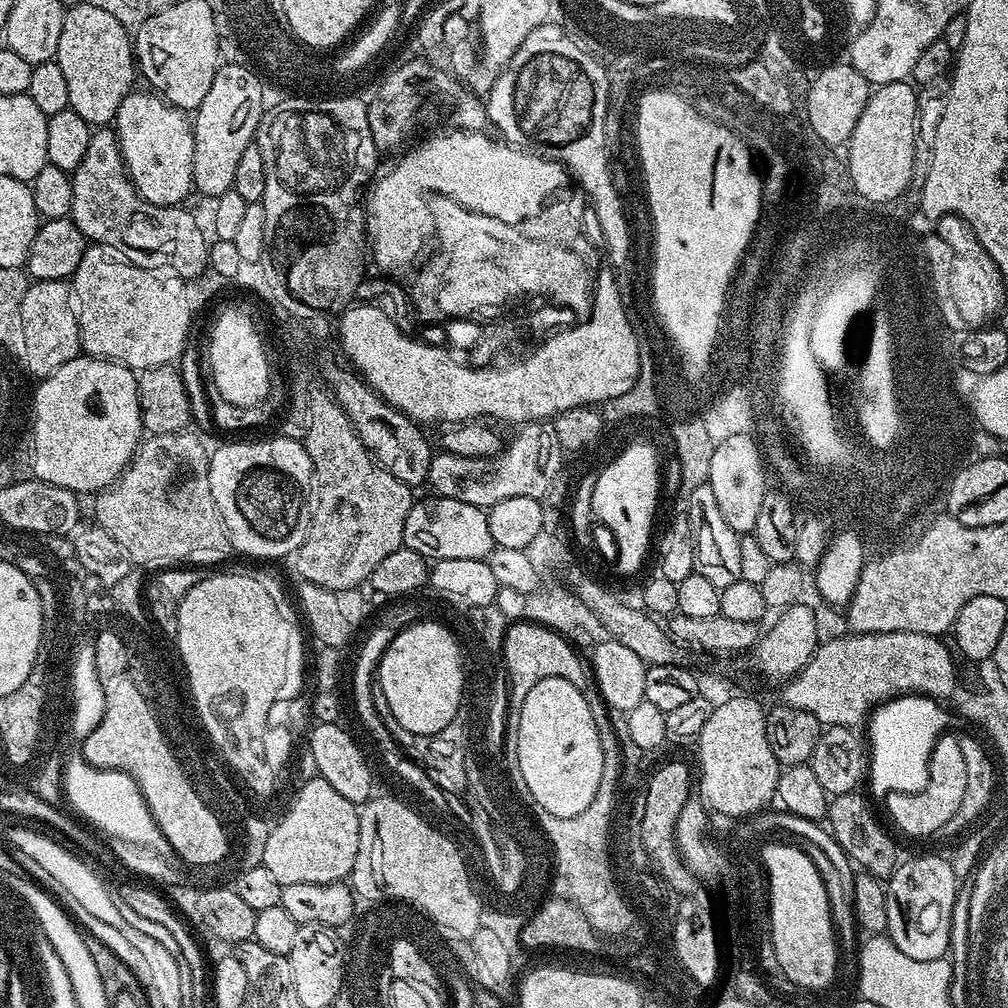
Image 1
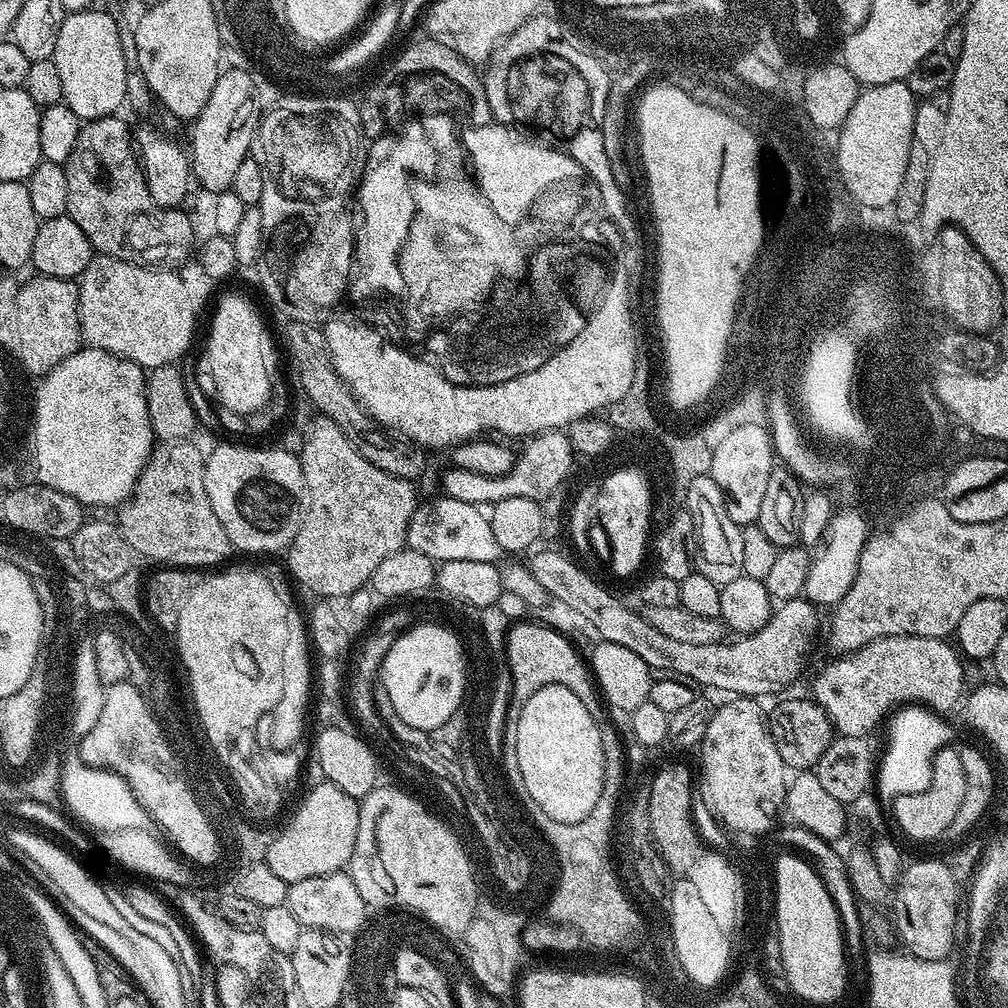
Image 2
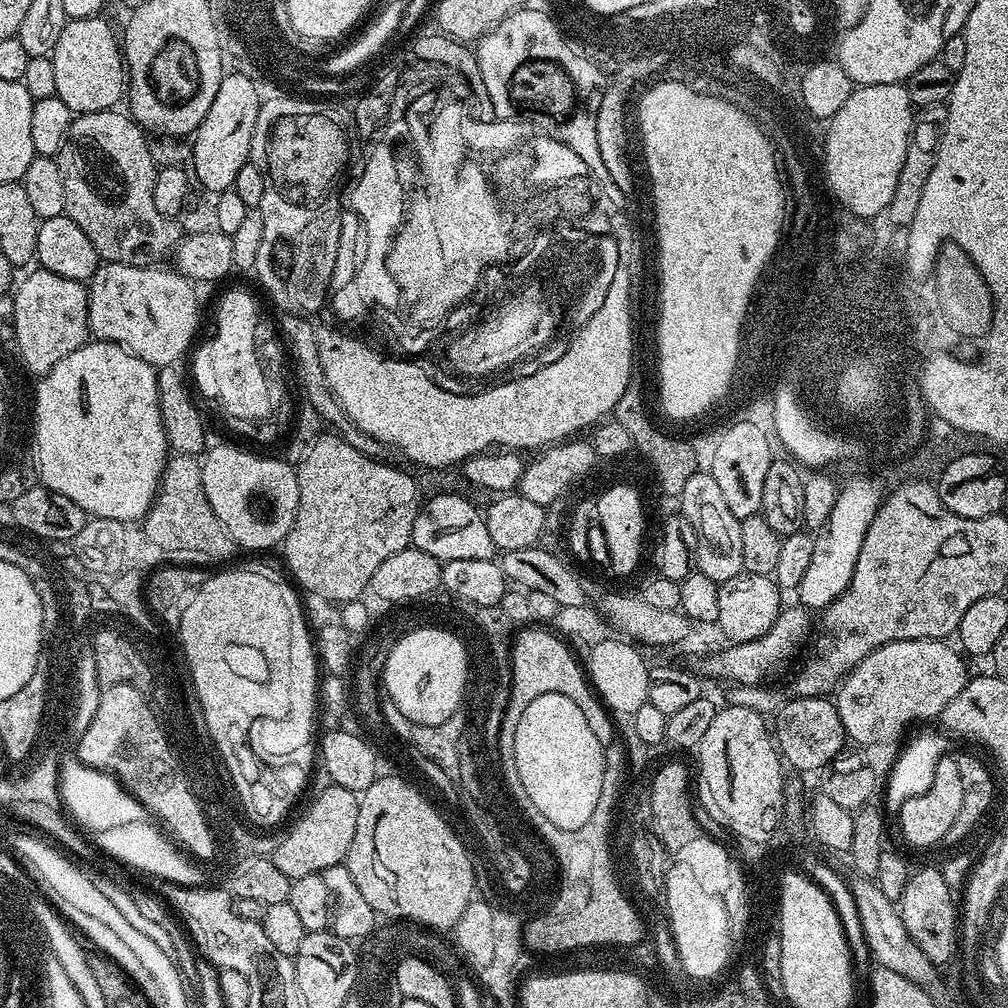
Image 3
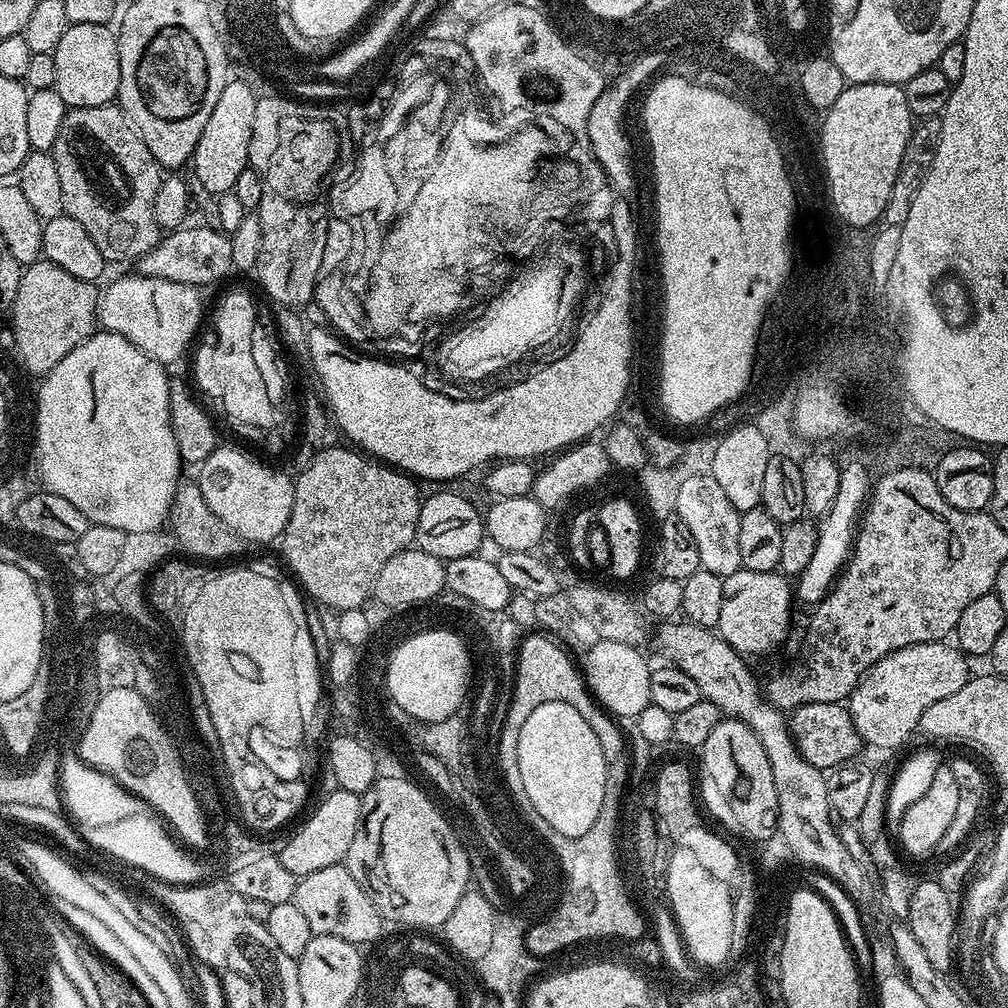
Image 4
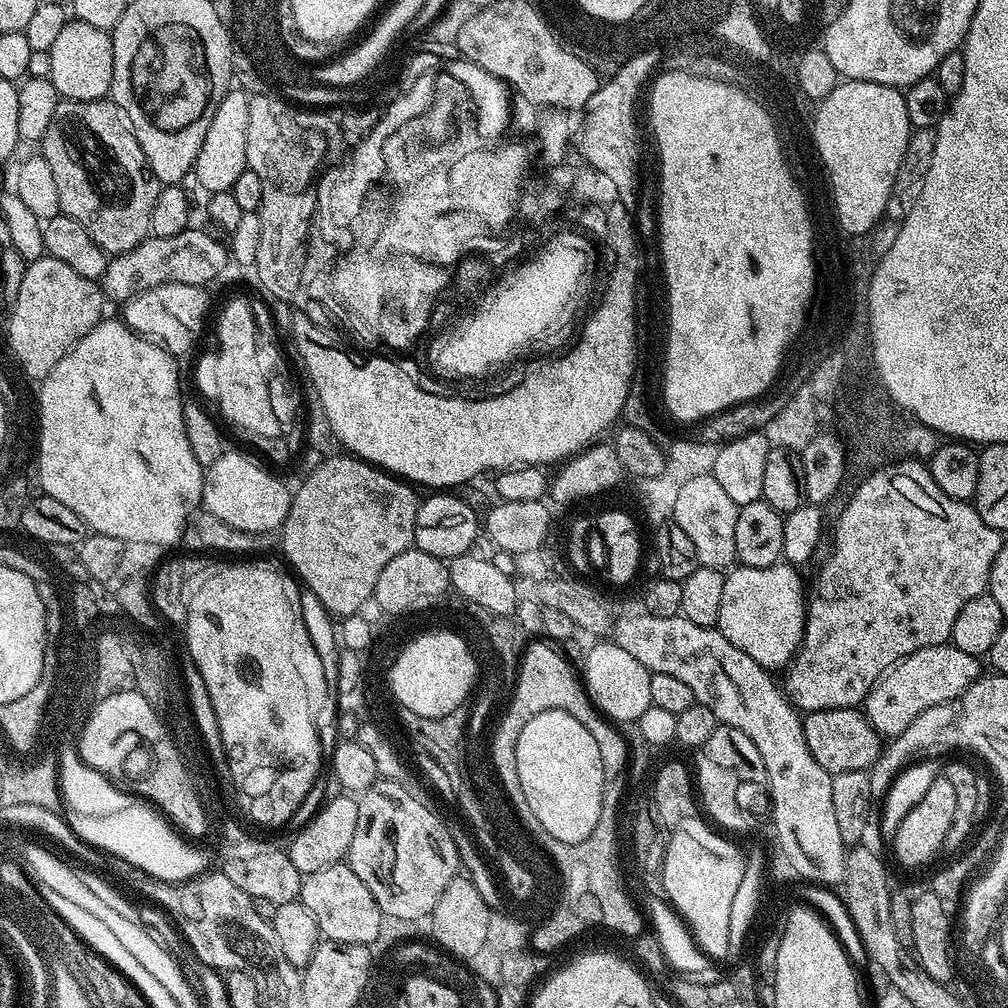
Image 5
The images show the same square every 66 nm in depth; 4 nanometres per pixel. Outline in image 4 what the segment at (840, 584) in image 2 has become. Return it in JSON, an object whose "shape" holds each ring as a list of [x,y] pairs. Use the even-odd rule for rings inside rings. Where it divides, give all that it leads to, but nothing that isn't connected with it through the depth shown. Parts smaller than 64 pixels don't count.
{"shape":[[[848,464],[841,467],[838,498],[834,498],[834,506],[830,506],[828,513],[819,517],[818,546],[814,549],[814,555],[806,565],[806,570],[802,570],[802,574],[794,584],[794,596],[799,603],[801,600],[802,603],[808,604],[807,606],[819,604],[836,583],[836,577],[840,575],[848,562],[848,557],[852,554],[852,545],[856,542],[856,529],[873,483],[873,477],[866,470],[860,470]]]}

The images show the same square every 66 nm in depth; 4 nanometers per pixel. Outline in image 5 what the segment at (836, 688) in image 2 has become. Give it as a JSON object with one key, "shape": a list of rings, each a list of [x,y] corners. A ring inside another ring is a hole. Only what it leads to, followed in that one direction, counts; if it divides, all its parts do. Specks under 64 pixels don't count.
{"shape":[[[950,642],[938,646],[926,646],[922,650],[914,650],[914,654],[898,661],[872,687],[870,694],[864,699],[862,711],[881,738],[897,736],[902,734],[902,730],[906,730],[906,726],[910,726],[910,722],[914,722],[914,718],[918,718],[918,714],[922,714],[922,710],[930,710],[930,706],[945,704],[961,696],[974,681],[980,679],[982,675],[980,664],[981,661],[977,657],[966,654],[966,650],[958,650]]]}

